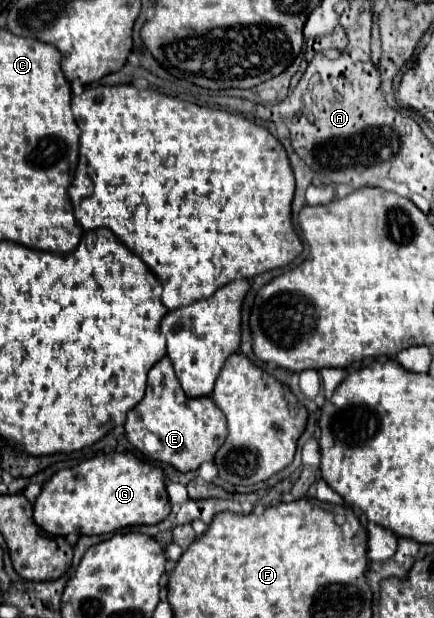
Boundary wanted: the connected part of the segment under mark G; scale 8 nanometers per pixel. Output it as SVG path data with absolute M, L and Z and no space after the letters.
M132 451L126 453L106 453L96 455L72 469L62 469L54 473L42 487L40 497L34 503L36 523L50 535L104 535L130 525L154 525L170 515L170 501L166 491L164 471L156 463L140 461Z

